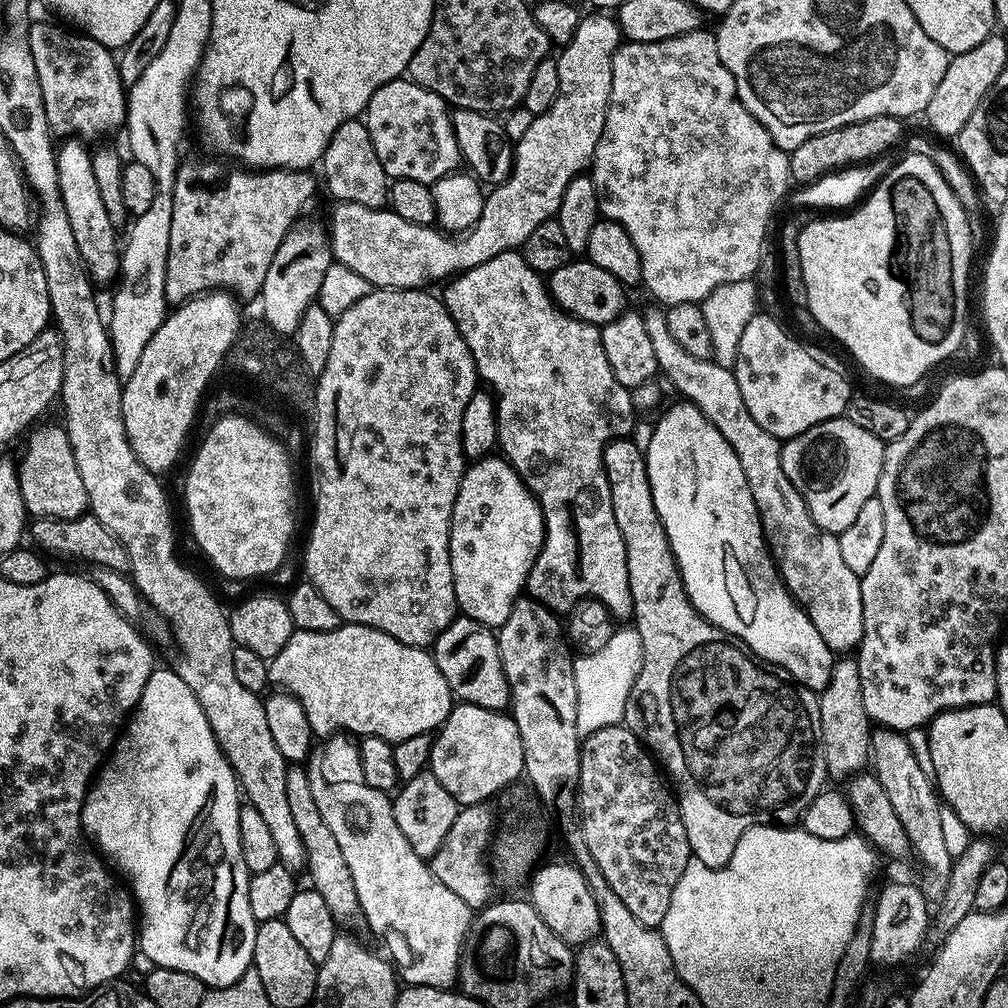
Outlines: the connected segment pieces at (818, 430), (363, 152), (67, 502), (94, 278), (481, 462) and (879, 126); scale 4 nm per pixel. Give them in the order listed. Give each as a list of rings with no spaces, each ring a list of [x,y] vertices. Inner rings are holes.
[[[846,418],[827,420],[802,434],[793,436],[792,439],[783,441],[780,449],[782,458],[782,470],[794,482],[796,487],[804,494],[804,501],[808,503],[808,513],[814,518],[814,522],[822,530],[839,534],[854,522],[858,510],[862,510],[863,504],[876,495],[878,478],[882,474],[882,462],[884,461],[885,441],[874,438],[870,430],[862,430],[862,426],[854,426]]]
[[[363,119],[348,120],[342,126],[338,126],[338,130],[334,130],[334,134],[328,143],[328,149],[324,151],[322,157],[323,168],[324,180],[322,176],[322,184],[323,187],[324,184],[328,187],[329,194],[334,198],[333,201],[345,204],[357,204],[358,206],[366,206],[367,208],[382,208],[388,204],[390,178],[386,174],[382,162],[378,162],[378,154],[374,154],[374,142],[370,142],[368,125],[364,123]]]
[[[60,427],[35,432],[27,437],[28,449],[24,452],[24,461],[18,464],[27,515],[45,520],[74,520],[85,515],[89,511],[88,495],[86,486],[82,486],[82,474],[78,474],[78,462],[72,453],[67,431]]]
[[[68,138],[64,145],[56,148],[56,169],[60,197],[66,206],[66,218],[70,218],[70,230],[74,230],[74,242],[82,254],[85,266],[88,267],[88,278],[93,285],[108,284],[120,275],[120,257],[116,238],[118,232],[111,226],[106,206],[102,206],[102,197],[98,194],[98,181],[94,179],[92,152],[81,141]]]
[[[489,454],[473,460],[464,469],[456,501],[452,507],[452,521],[448,535],[450,566],[454,594],[459,611],[469,621],[489,629],[499,629],[510,618],[510,610],[521,599],[528,583],[528,575],[544,545],[544,511],[531,488],[524,483],[515,468],[500,454]]]
[[[879,116],[866,118],[857,124],[842,126],[838,130],[826,130],[826,134],[814,134],[814,138],[806,138],[802,146],[791,149],[788,157],[788,171],[797,185],[807,185],[831,172],[837,172],[849,165],[867,165],[877,157],[891,153],[896,143],[901,143],[905,135],[901,117]]]

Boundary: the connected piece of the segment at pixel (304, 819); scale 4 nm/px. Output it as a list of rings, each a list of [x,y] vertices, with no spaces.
[[[288,766],[286,770],[286,802],[290,804],[290,815],[294,818],[294,826],[298,828],[304,847],[304,863],[311,887],[322,894],[323,901],[329,907],[330,914],[337,925],[352,924],[361,915],[360,903],[354,890],[354,882],[350,878],[350,870],[342,858],[342,850],[338,850],[338,842],[330,834],[326,822],[318,814],[318,806],[314,806],[314,794],[308,781],[307,771],[300,766]]]

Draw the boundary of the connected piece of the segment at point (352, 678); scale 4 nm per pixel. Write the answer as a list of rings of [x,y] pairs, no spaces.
[[[344,622],[339,628],[325,632],[293,631],[286,646],[269,663],[268,679],[302,702],[302,710],[306,710],[306,718],[317,737],[345,728],[356,738],[377,736],[393,742],[405,740],[414,738],[414,734],[439,729],[454,707],[450,686],[442,678],[442,670],[438,670],[431,651],[398,642],[398,638],[368,624]]]

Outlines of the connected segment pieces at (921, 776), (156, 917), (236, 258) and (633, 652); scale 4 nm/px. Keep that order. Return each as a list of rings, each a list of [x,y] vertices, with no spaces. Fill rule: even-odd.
[[[883,726],[877,727],[872,733],[870,768],[886,790],[898,821],[902,822],[911,851],[925,864],[924,880],[922,879],[925,897],[943,897],[948,875],[952,872],[953,859],[946,850],[945,839],[942,838],[942,820],[939,817],[942,800],[933,777],[919,768],[907,735]]]
[[[153,667],[150,678],[140,695],[140,701],[127,717],[116,743],[110,749],[110,755],[99,769],[98,776],[99,778],[93,779],[88,795],[84,797],[84,808],[80,811],[80,827],[84,829],[85,837],[91,838],[94,844],[96,839],[95,847],[99,855],[123,877],[130,889],[130,895],[138,909],[139,955],[141,957],[144,955],[149,960],[149,965],[182,970],[185,977],[192,979],[193,976],[194,979],[209,984],[207,986],[209,989],[229,988],[242,978],[244,972],[252,968],[254,934],[258,923],[254,914],[250,914],[250,898],[248,897],[250,873],[246,862],[242,862],[242,846],[238,834],[238,814],[242,803],[242,793],[240,785],[236,782],[236,775],[232,773],[232,767],[228,765],[228,759],[225,758],[219,742],[210,730],[210,722],[198,698],[194,698],[194,692],[186,686],[186,682],[182,682],[175,667]]]
[[[212,159],[216,160],[181,163],[176,169],[165,286],[165,298],[172,306],[185,304],[191,297],[203,296],[213,290],[227,290],[237,297],[259,297],[260,288],[266,282],[266,270],[270,270],[270,262],[274,262],[278,246],[282,246],[288,231],[301,219],[300,211],[315,194],[316,184],[318,188],[317,177],[315,180],[308,170],[249,170],[244,166],[227,168],[223,159]]]
[[[632,626],[615,629],[606,646],[591,653],[590,660],[592,664],[575,674],[575,689],[578,690],[578,696],[584,696],[584,684],[588,684],[588,716],[575,718],[576,735],[582,740],[598,729],[623,721],[625,704],[641,672],[642,646],[639,632]],[[584,720],[588,720],[588,728],[584,728]]]

